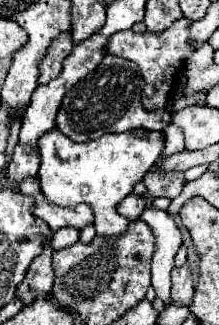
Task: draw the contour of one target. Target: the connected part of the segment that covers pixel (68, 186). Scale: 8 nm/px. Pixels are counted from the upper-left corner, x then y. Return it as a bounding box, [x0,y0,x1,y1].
[40,129,164,235]

